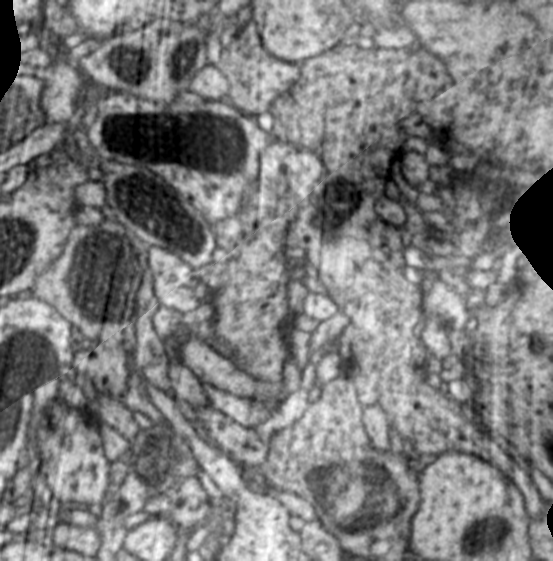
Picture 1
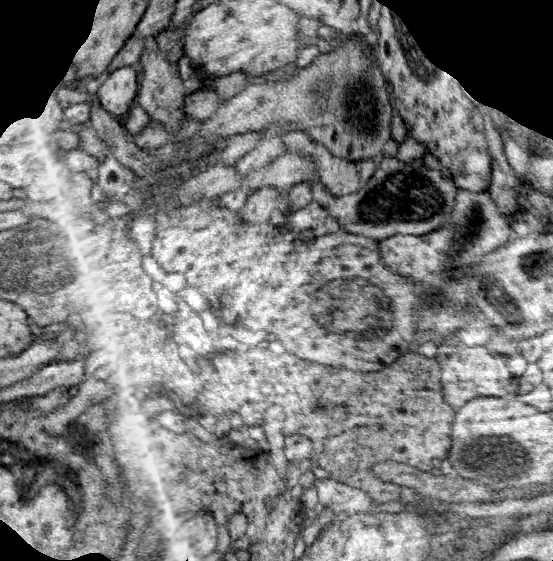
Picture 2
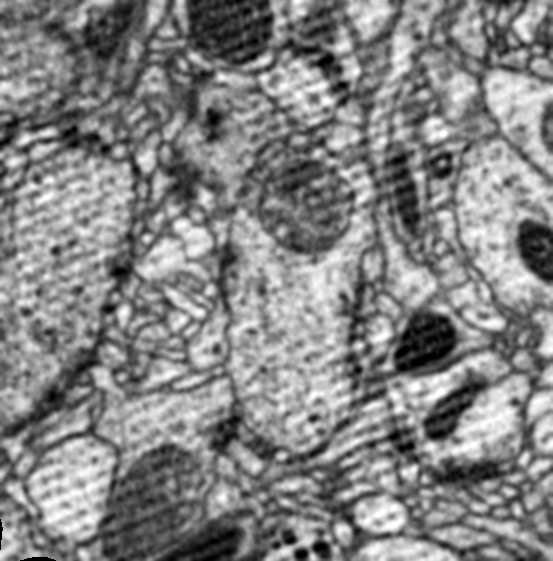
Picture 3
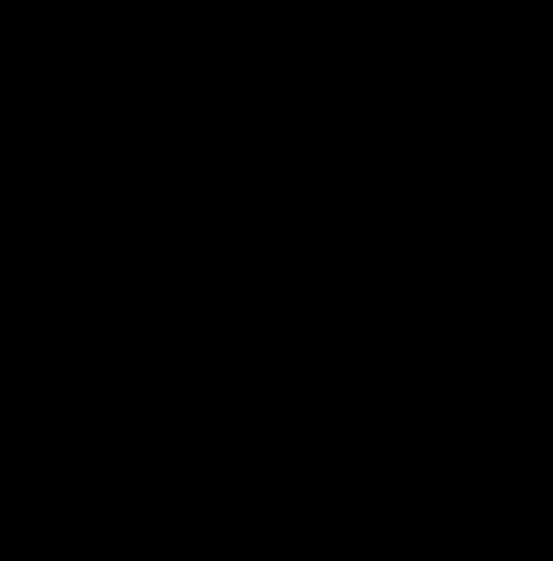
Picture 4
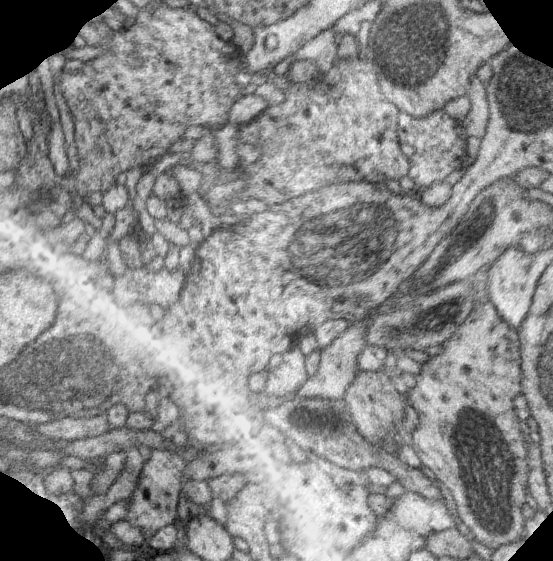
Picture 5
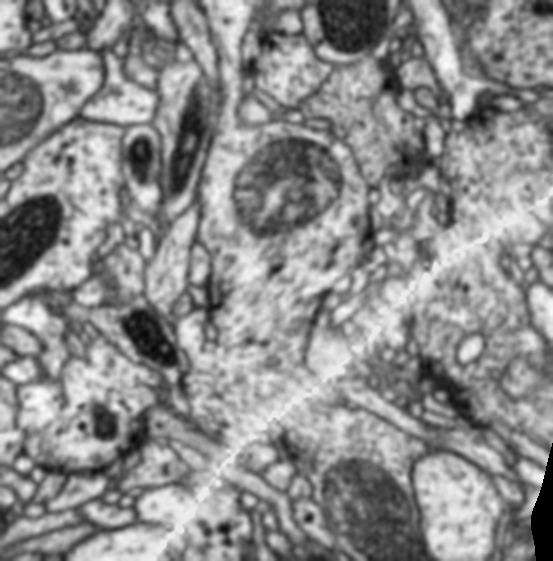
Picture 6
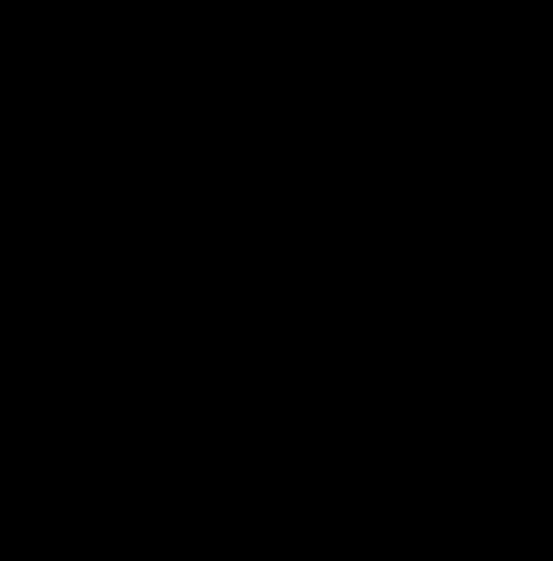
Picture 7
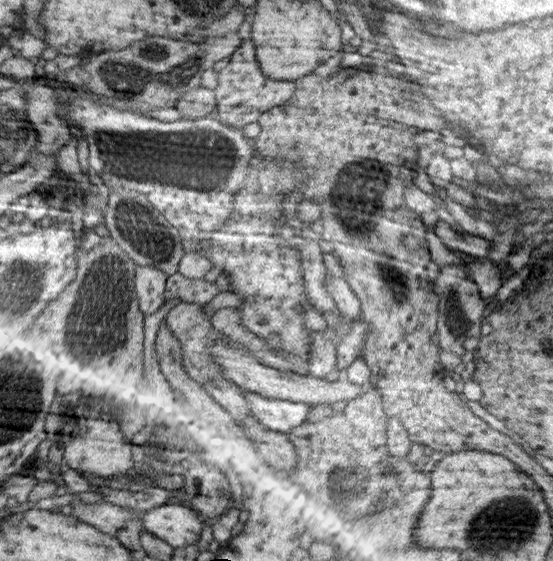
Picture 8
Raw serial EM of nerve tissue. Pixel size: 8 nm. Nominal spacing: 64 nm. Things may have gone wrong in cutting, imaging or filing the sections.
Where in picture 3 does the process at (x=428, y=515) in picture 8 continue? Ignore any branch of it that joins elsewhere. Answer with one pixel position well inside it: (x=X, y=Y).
(x=71, y=484)

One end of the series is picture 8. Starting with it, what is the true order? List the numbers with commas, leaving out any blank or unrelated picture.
8, 1, 2, 5, 6, 3

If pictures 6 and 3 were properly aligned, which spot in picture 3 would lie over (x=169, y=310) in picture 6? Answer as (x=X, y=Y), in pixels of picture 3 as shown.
(x=399, y=313)

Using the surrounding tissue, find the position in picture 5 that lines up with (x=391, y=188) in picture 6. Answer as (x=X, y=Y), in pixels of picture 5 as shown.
(x=246, y=183)

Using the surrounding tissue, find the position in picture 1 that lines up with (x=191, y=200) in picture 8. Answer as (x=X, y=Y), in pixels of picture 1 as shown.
(x=220, y=192)

